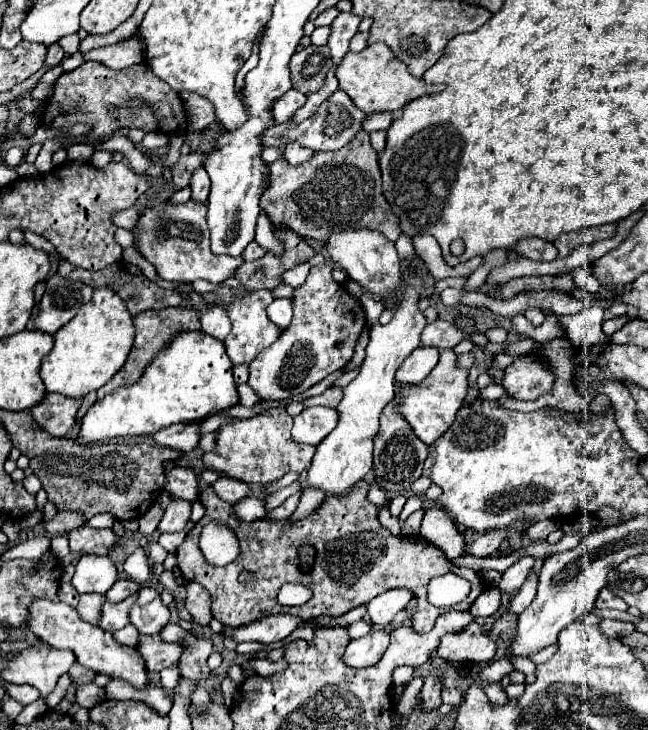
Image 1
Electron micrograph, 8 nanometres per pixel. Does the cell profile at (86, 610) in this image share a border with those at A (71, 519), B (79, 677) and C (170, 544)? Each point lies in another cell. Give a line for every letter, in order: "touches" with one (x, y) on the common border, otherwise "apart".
A: apart
B: apart
C: apart

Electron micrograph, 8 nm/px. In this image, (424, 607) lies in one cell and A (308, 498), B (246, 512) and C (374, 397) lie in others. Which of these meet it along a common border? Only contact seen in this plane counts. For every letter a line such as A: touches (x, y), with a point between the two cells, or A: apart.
A: touches (309, 514)
B: touches (244, 520)
C: touches (348, 491)

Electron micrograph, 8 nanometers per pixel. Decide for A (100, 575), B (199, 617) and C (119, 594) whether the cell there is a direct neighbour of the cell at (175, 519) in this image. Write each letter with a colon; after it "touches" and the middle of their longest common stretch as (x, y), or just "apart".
A: apart
B: apart
C: apart

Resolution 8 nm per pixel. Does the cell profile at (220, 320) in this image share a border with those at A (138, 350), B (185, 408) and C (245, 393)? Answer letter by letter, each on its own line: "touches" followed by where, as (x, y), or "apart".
A: touches (198, 316)
B: touches (211, 336)
C: apart

